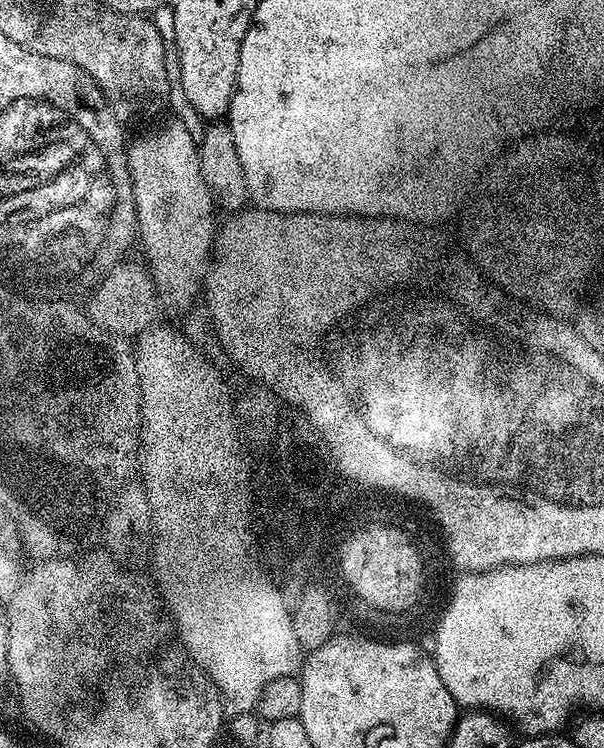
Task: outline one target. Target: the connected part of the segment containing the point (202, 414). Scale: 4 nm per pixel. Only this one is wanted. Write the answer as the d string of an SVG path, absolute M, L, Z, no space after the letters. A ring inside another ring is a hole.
M150 326L145 332L140 333L134 344L136 369L140 379L142 472L144 468L142 487L144 493L148 495L150 510L152 511L154 569L156 568L157 576L155 576L155 579L158 581L158 588L162 593L166 611L172 617L173 622L176 623L176 631L180 634L180 641L184 644L184 649L192 655L192 661L220 687L220 694L224 697L229 709L252 710L255 709L258 698L262 698L262 690L273 678L296 676L299 673L306 651L298 644L297 635L294 634L294 626L292 625L293 609L288 601L284 599L284 593L278 587L277 581L265 572L263 564L260 563L257 541L252 541L252 524L248 521L250 464L244 461L245 449L242 447L240 433L236 427L233 393L229 391L225 384L225 377L197 351L196 345L189 340L187 335L181 334L179 336L172 328L156 327Z

